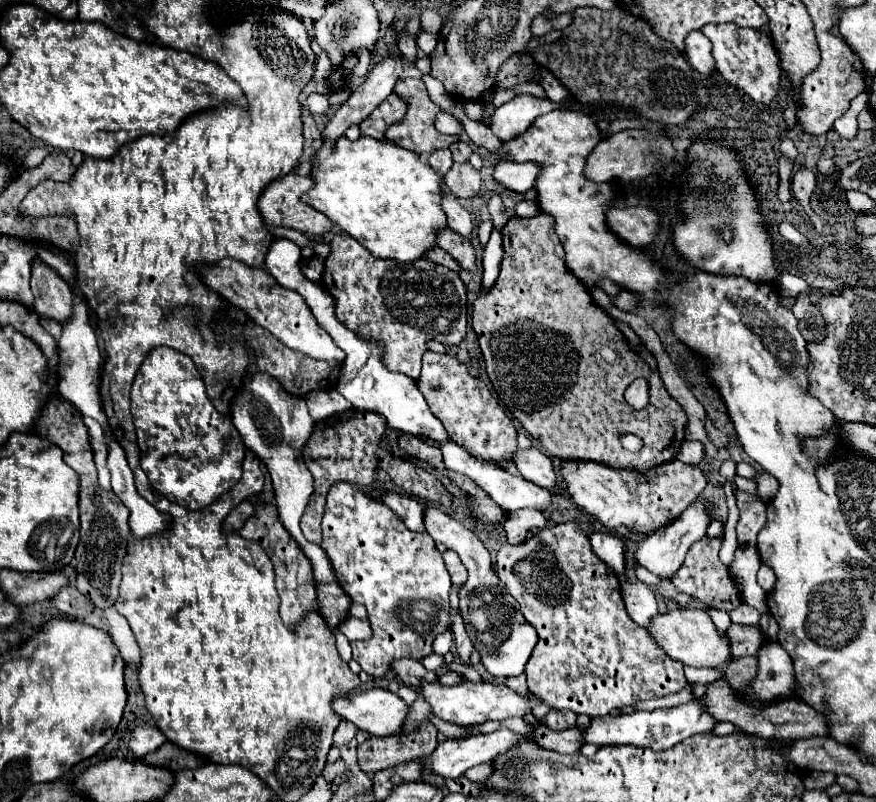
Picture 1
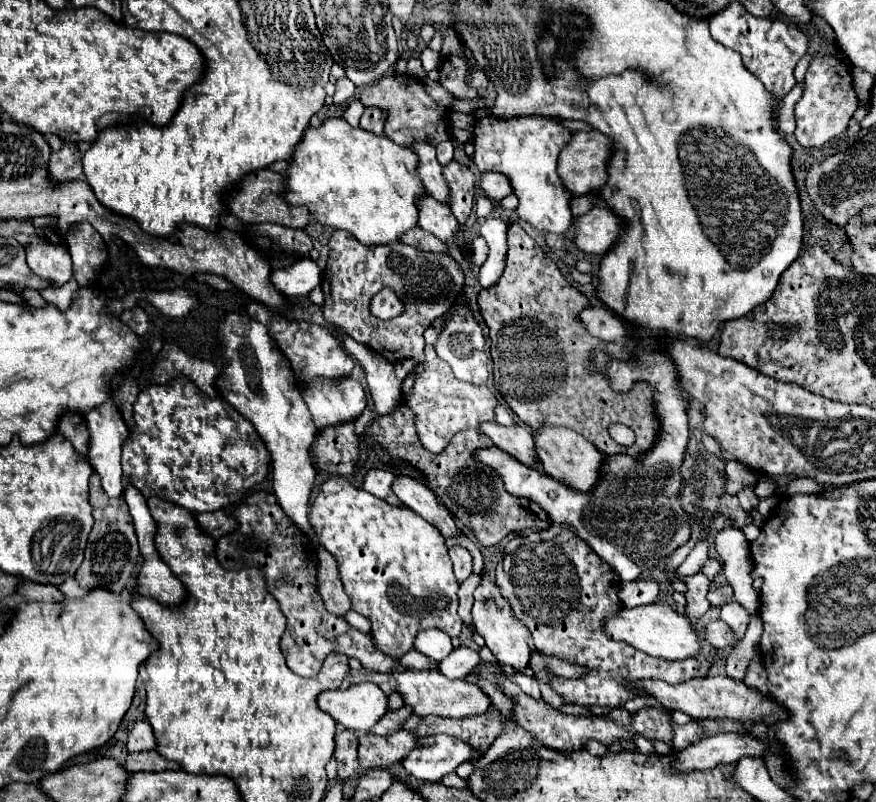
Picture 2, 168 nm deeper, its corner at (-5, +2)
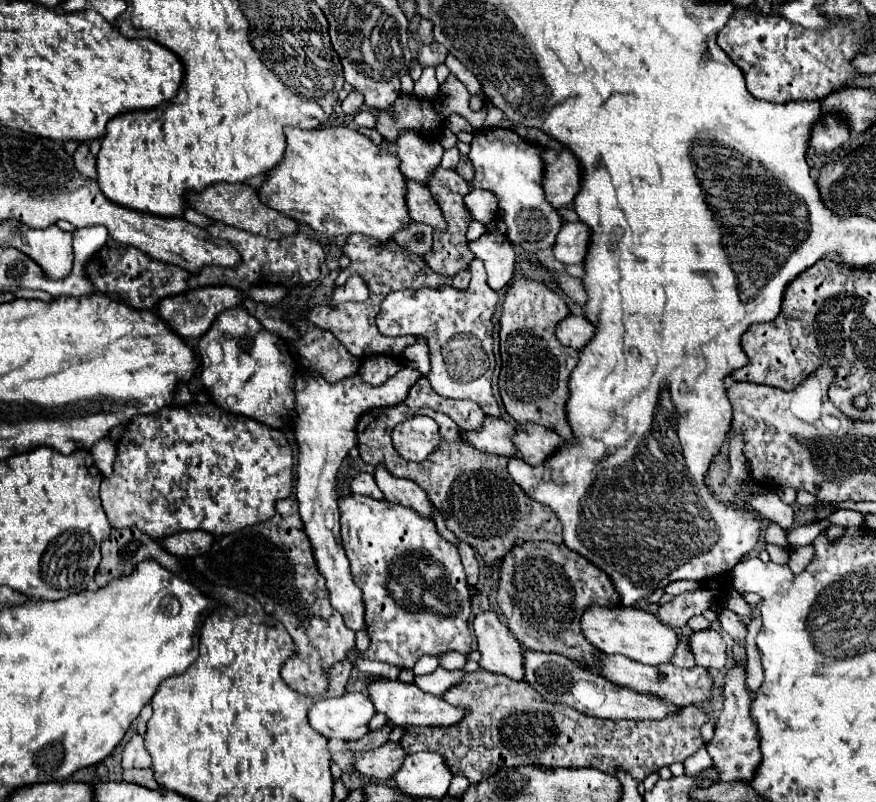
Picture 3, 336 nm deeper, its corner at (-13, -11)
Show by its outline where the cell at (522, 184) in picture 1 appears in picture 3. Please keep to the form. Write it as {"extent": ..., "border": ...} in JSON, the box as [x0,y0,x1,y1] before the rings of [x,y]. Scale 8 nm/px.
{"extent":[464,190,496,226],"border":[[[470,190],[464,196],[464,206],[472,214],[472,218],[484,226],[488,226],[496,218],[496,200],[492,200],[490,192]]]}

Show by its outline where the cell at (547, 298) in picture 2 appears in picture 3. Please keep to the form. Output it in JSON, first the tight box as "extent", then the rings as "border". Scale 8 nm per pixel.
{"extent":[500,274,578,440],"border":[[[520,274],[516,276],[514,286],[506,292],[504,304],[502,304],[502,316],[500,316],[500,360],[502,360],[502,370],[500,370],[500,396],[504,402],[506,412],[516,420],[516,422],[534,422],[540,426],[546,426],[554,430],[560,438],[564,440],[574,440],[568,420],[566,420],[566,400],[568,400],[568,376],[572,368],[576,366],[578,360],[578,350],[574,348],[564,348],[558,344],[554,336],[554,326],[562,320],[562,316],[568,316],[568,306],[564,300],[554,294],[550,288],[536,280],[522,278]]]}

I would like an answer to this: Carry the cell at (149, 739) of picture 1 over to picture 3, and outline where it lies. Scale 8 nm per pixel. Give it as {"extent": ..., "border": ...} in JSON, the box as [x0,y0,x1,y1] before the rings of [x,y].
{"extent":[122,734,152,768],"border":[[[134,734],[122,750],[122,768],[150,768],[152,760],[144,748],[144,738]]]}

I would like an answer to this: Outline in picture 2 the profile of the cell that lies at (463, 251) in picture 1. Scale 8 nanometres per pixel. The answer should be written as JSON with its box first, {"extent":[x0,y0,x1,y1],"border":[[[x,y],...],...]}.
{"extent":[418,195,460,243],"border":[[[430,195],[420,201],[420,221],[418,225],[428,233],[436,235],[444,243],[454,243],[456,233],[460,231],[460,223],[452,215],[446,203],[438,203]]]}

